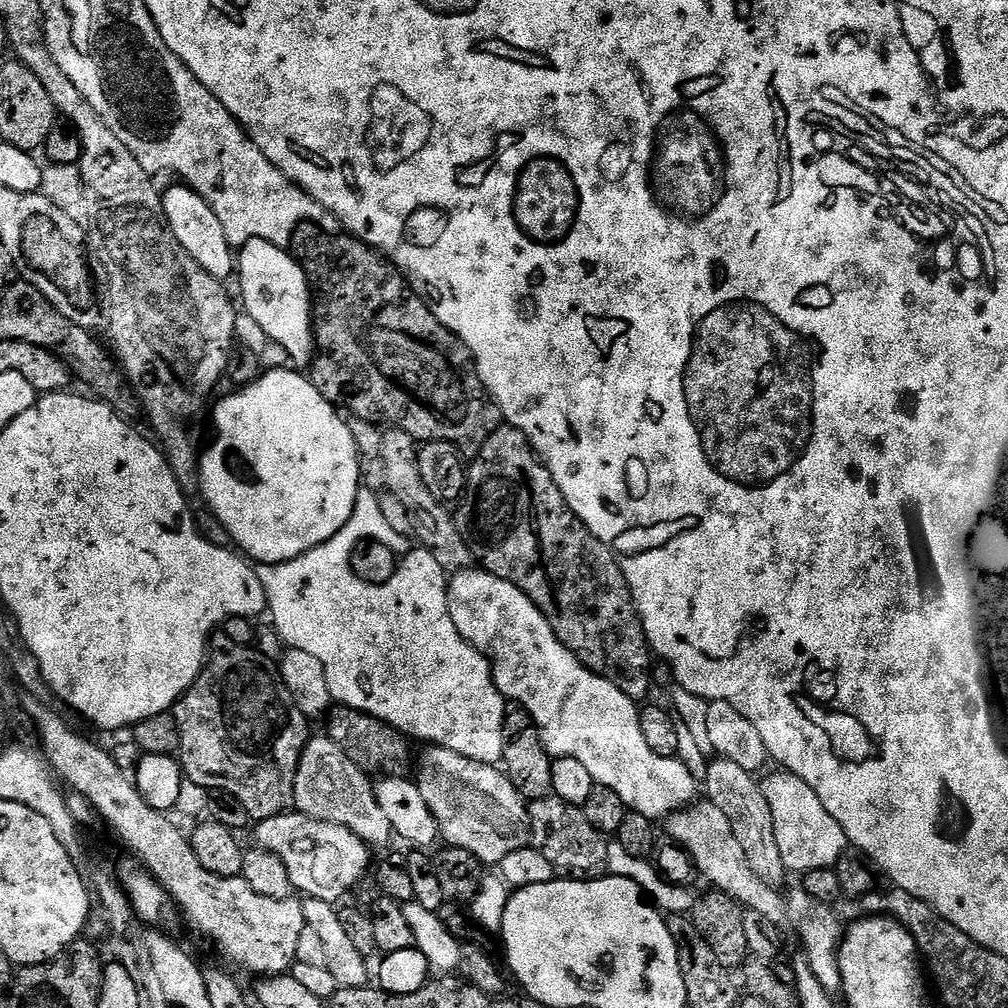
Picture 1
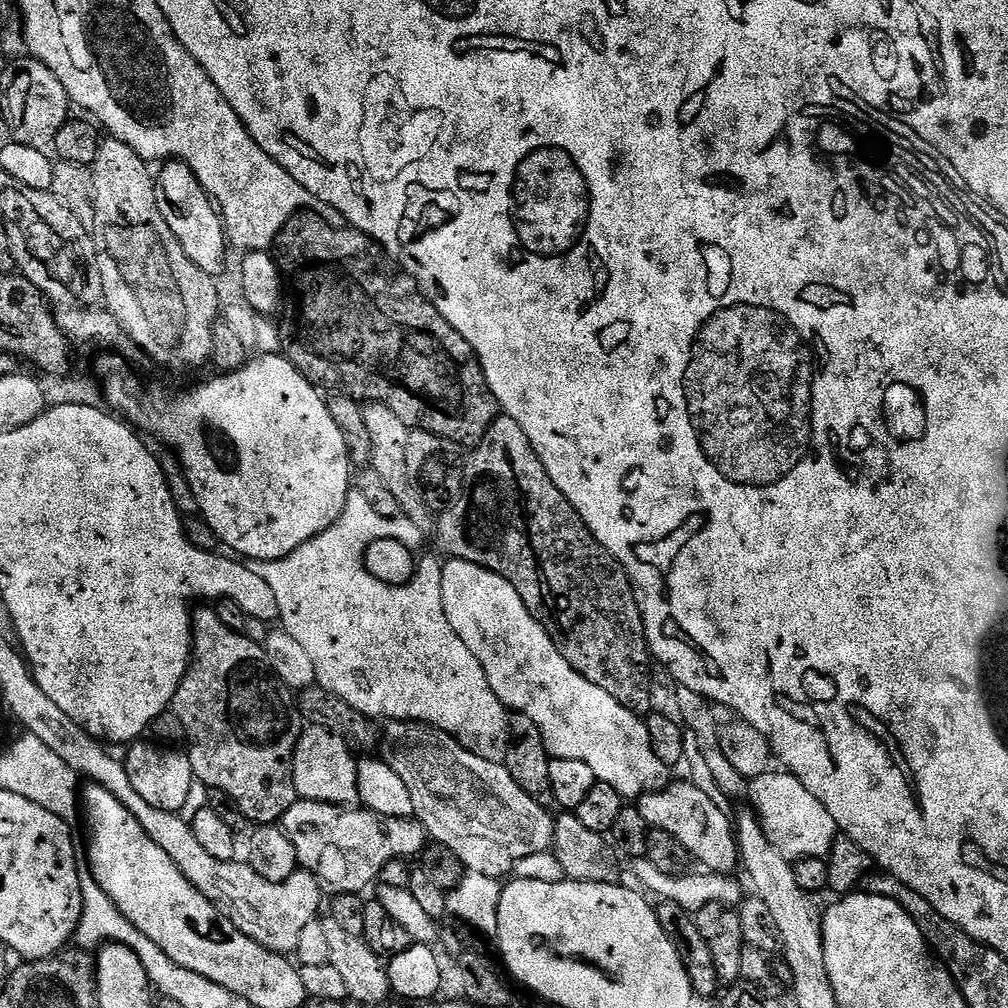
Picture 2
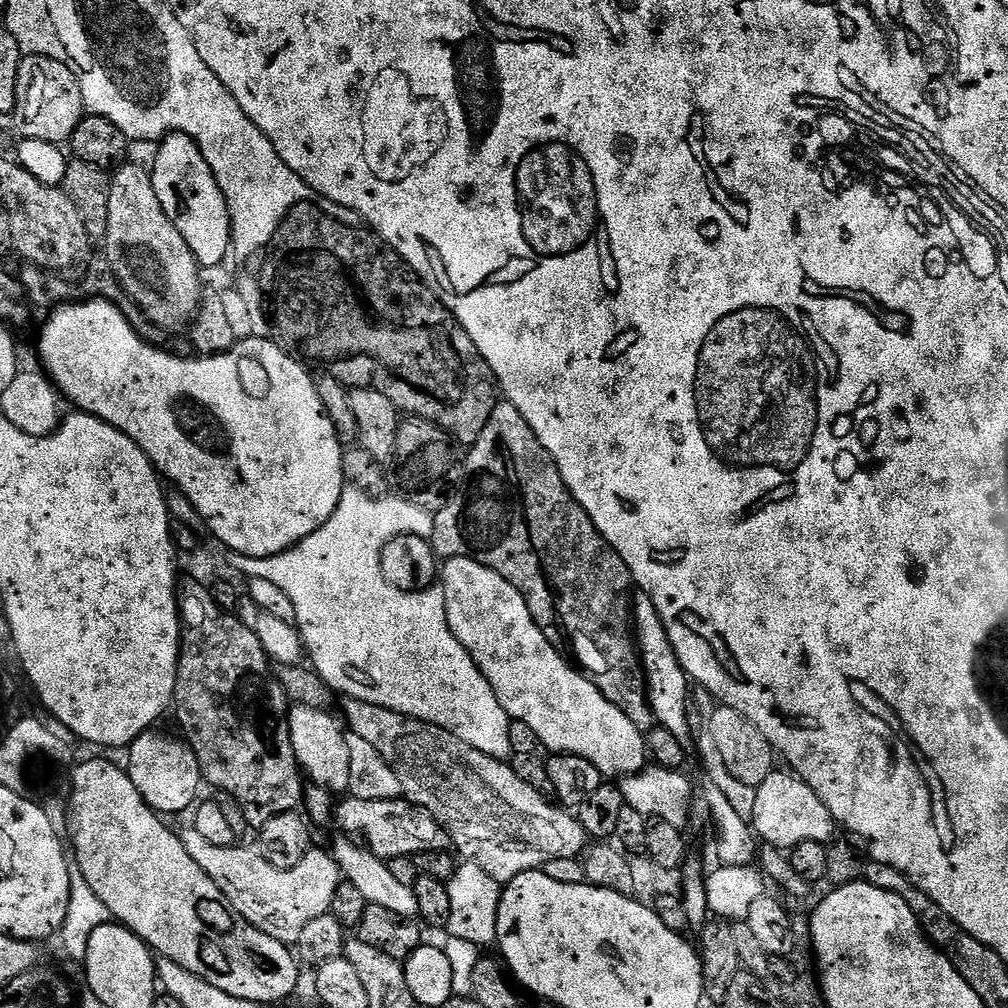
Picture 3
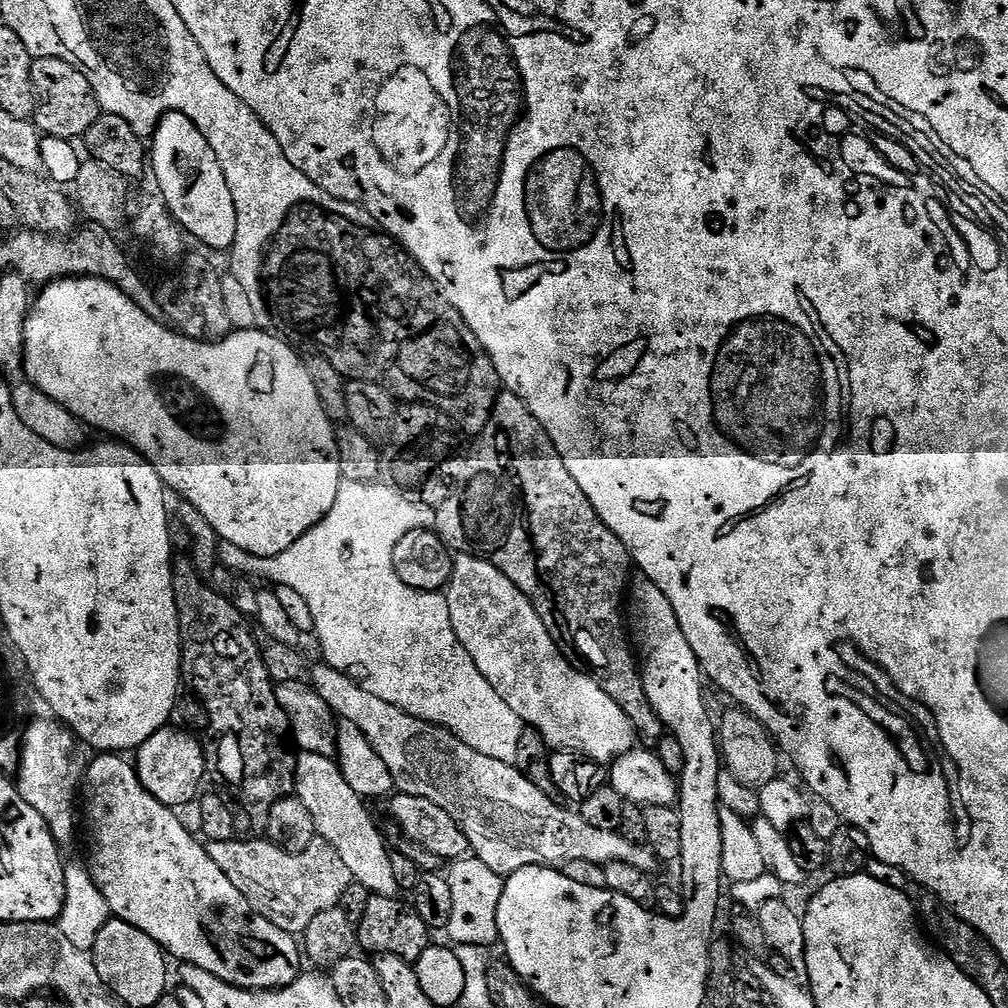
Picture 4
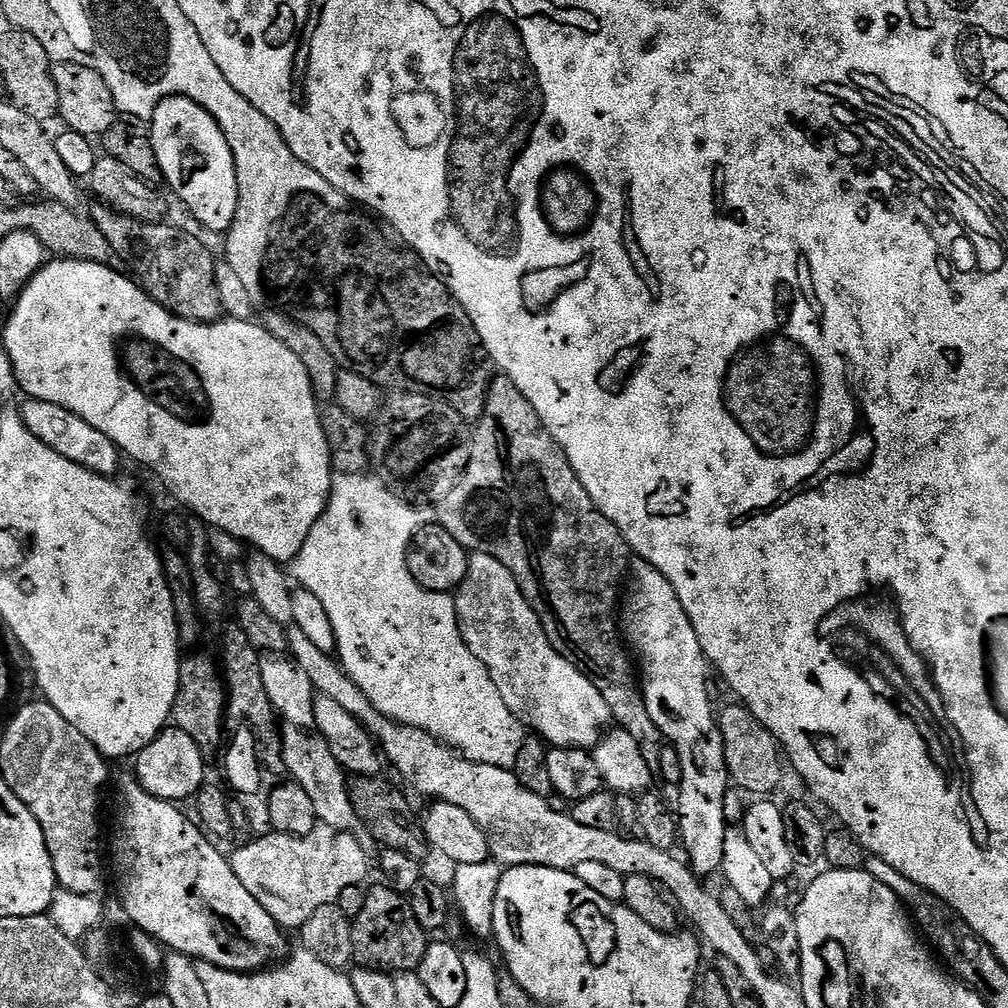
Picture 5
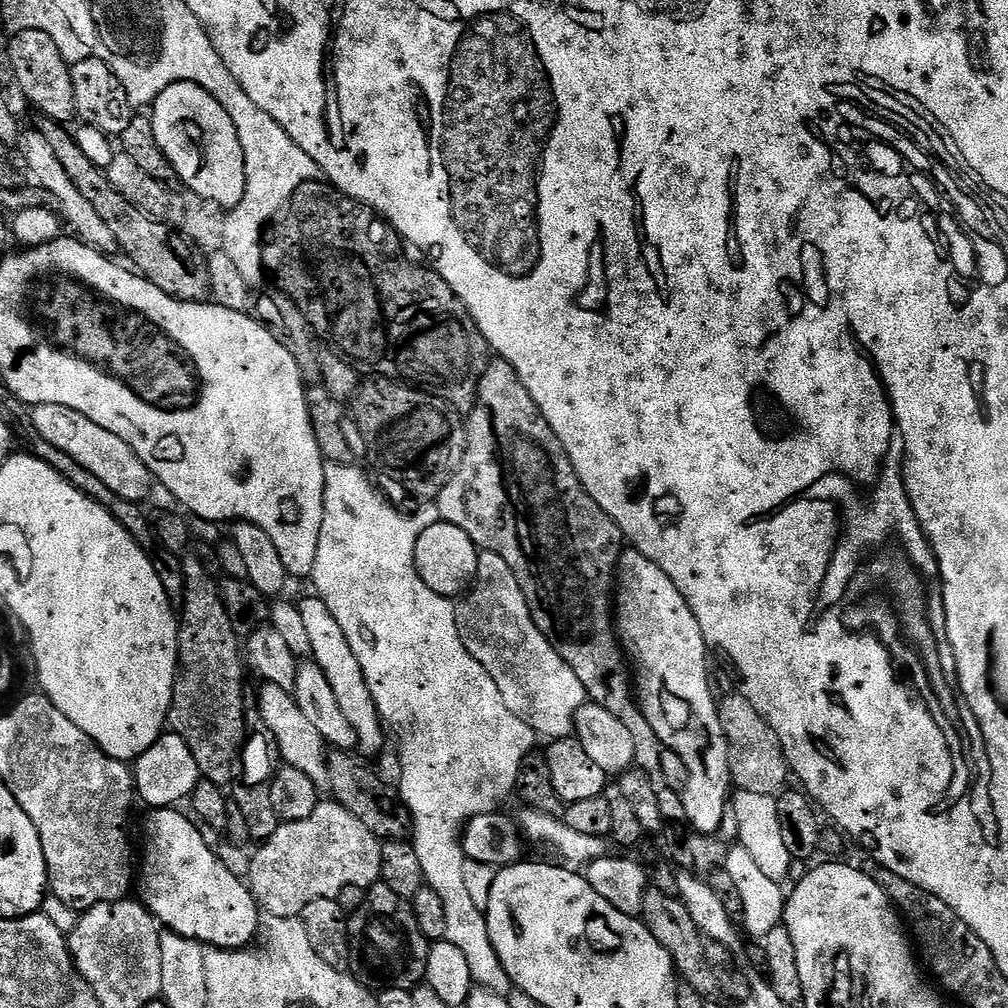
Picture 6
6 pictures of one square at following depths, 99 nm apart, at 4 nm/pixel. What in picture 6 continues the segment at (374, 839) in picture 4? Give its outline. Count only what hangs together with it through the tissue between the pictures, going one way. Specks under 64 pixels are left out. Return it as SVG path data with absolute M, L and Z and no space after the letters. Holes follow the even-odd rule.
M261 683L260 687L260 720L273 744L279 759L285 765L294 770L302 770L310 782L316 784L317 788L324 790L328 787L328 771L326 762L328 761L329 749L326 747L322 734L311 724L298 710L298 702L292 697L291 691L287 688L274 686L273 684Z

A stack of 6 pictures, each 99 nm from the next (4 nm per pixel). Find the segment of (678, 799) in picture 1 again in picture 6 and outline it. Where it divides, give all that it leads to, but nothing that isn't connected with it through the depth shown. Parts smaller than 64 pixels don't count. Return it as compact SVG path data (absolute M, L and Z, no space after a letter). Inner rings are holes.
M480 552L476 579L472 581L467 595L459 601L456 621L458 634L466 650L474 654L474 658L482 662L484 672L490 674L490 678L494 678L494 686L498 686L510 714L518 714L518 718L522 718L526 726L536 731L537 737L544 739L545 736L545 741L569 739L576 727L578 710L586 703L584 687L582 682L578 682L578 674L570 670L570 666L560 657L558 650L554 650L554 646L550 646L542 630L538 630L530 614L526 594L522 586L518 586L518 578L514 578L514 570L510 570L510 566L506 566L506 562L498 558L498 554Z

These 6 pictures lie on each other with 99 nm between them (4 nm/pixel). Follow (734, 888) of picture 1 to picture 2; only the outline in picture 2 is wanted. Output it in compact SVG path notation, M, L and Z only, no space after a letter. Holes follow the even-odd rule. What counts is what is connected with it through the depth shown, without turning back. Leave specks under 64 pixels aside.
M672 784L658 792L648 792L645 796L639 797L638 807L642 818L646 818L649 829L657 832L665 832L674 838L678 838L678 842L682 842L682 846L686 846L686 850L692 854L693 861L705 864L707 871L712 874L732 874L738 868L738 849L736 846L736 833L734 831L733 821L727 816L722 809L716 805L717 801L709 796L703 787L699 788L696 784Z

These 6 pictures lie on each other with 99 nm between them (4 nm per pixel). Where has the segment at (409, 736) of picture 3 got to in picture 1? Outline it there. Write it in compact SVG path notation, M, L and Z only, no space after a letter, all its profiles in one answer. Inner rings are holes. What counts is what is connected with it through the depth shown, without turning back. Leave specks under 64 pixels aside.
M432 744L424 753L419 753L414 764L414 782L430 806L430 814L438 822L438 830L445 845L470 850L485 866L499 866L506 854L529 847L532 839L532 824L528 820L526 801L510 778L497 765L474 762L449 748Z

